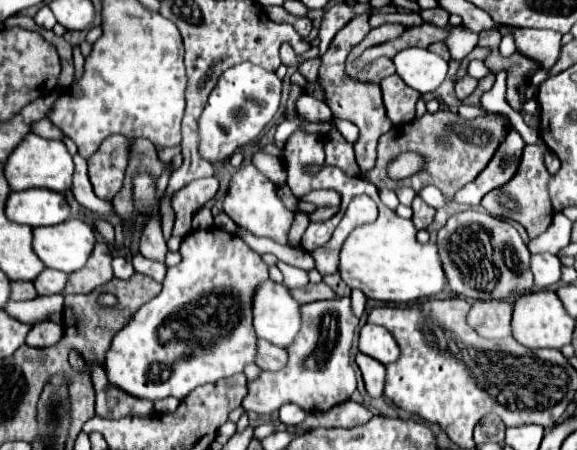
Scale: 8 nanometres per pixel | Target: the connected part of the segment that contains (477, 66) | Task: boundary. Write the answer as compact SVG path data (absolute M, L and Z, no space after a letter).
M476 59L469 63L469 71L467 71L467 73L469 73L469 77L473 77L473 79L479 81L479 79L483 79L485 75L489 75L491 69L485 67L484 61Z

